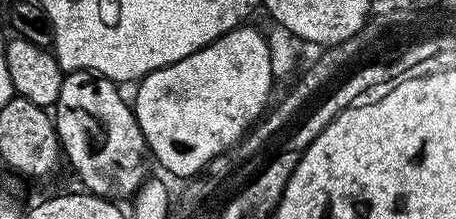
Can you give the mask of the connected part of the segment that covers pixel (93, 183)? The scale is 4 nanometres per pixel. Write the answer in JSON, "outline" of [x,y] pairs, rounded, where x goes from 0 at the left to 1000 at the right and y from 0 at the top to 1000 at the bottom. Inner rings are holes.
{"outline":[[[154,324],[136,370],[136,425],[127,425],[127,461],[118,493],[123,603],[132,630],[138,721],[167,776],[171,813],[184,831],[182,868],[224,909],[265,918],[296,895],[327,795],[327,712],[320,703],[316,612],[298,548],[296,502],[263,438],[265,402],[230,342],[206,324]]]}

